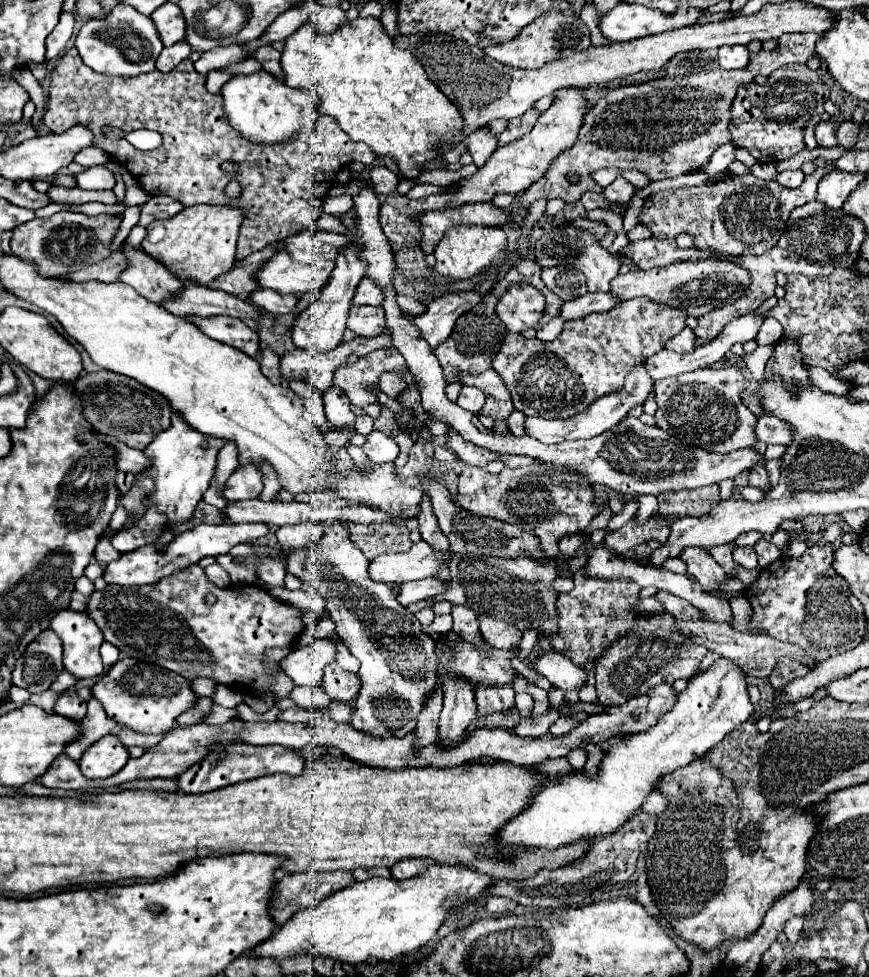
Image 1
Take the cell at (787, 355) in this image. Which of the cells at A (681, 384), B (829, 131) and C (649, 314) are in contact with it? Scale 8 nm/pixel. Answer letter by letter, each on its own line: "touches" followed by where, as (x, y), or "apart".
A: apart
B: apart
C: apart

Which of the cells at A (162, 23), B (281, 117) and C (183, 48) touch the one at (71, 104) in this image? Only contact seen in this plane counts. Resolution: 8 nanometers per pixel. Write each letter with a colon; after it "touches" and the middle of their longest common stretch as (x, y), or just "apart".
A: apart
B: touches (253, 141)
C: touches (172, 68)

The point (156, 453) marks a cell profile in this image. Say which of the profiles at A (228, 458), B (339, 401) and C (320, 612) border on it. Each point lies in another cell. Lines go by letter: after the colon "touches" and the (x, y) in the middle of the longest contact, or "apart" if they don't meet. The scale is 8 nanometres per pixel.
A: touches (217, 461)
B: apart
C: apart

